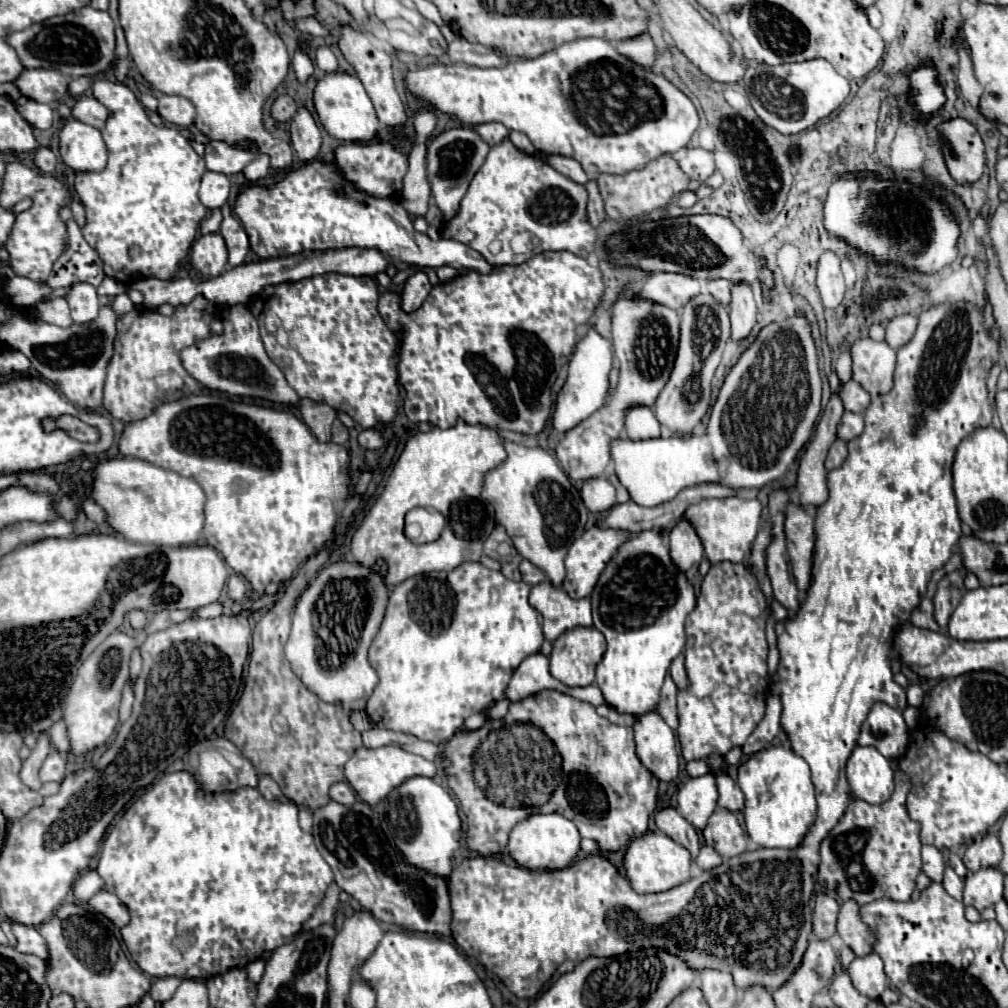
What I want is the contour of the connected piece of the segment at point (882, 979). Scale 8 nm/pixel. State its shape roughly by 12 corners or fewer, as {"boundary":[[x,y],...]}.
{"boundary":[[876,952],[846,968],[854,988],[880,998],[888,980]]}

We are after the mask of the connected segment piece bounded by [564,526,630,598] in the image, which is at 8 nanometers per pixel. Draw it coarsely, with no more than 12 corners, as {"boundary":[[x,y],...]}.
{"boundary":[[592,526],[566,556],[564,590],[590,596],[630,532]]}

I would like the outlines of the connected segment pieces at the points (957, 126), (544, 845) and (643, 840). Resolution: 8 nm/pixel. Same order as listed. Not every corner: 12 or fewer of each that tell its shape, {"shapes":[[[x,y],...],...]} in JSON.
{"shapes":[[[964,118],[936,130],[950,176],[976,182],[984,144]],[[562,814],[516,824],[510,856],[530,870],[560,870],[580,852]],[[662,832],[634,838],[624,870],[638,894],[690,880],[690,852]]]}

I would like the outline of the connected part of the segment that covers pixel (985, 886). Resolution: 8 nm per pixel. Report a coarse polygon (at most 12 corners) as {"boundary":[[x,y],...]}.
{"boundary":[[982,868],[964,878],[964,906],[978,912],[1002,898],[1004,874]]}

